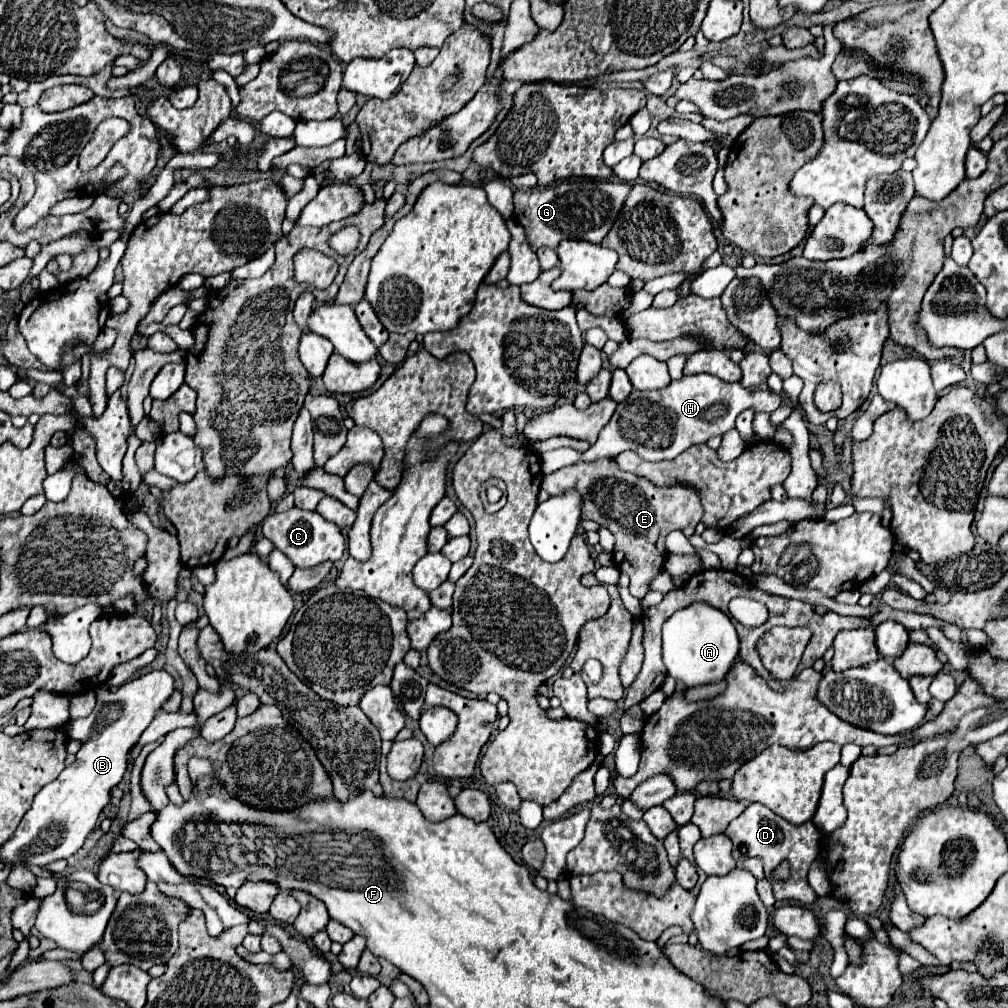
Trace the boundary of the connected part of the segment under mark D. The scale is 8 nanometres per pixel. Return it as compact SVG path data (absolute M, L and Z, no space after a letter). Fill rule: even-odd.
M750 804L736 820L732 820L728 824L724 834L734 842L732 856L736 860L740 860L740 858L760 858L762 860L764 876L772 884L772 892L778 902L796 900L804 906L810 906L818 900L816 892L810 888L810 884L806 880L812 860L816 860L816 856L820 852L820 838L822 838L822 832L812 822L790 824L784 818L780 818L778 814L774 814L770 808L766 808L762 804ZM782 862L788 862L788 866L790 866L788 880L776 880L772 876L776 866Z

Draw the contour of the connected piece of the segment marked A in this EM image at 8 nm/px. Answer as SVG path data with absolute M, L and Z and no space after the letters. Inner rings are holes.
M692 602L686 608L672 614L662 628L664 638L664 664L674 680L682 680L694 688L700 684L720 682L730 670L734 658L740 652L738 634L730 618L708 602Z

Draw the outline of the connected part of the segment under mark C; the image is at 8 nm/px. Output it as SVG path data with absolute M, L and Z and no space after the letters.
M290 508L288 512L282 512L282 514L274 512L262 522L262 534L282 554L286 554L292 560L292 564L298 568L312 568L312 566L318 566L326 560L336 562L342 558L344 548L346 548L346 538L338 530L338 526L324 520L318 512L310 512L310 510Z

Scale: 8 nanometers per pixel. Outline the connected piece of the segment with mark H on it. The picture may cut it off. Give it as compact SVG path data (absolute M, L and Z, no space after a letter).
M692 374L682 376L680 380L672 380L666 388L658 390L660 408L654 408L650 392L646 392L644 402L640 402L640 396L644 396L644 392L632 390L630 396L616 406L616 412L602 428L598 442L592 444L586 452L580 454L570 448L558 448L540 454L542 472L550 474L562 466L574 464L576 458L582 458L586 462L598 458L614 458L624 450L632 450L640 458L652 462L672 460L688 450L692 444L702 444L710 436L722 436L724 432L732 430L734 420L742 410L752 408L754 412L774 412L780 406L780 394L768 390L746 390L742 384L722 382L720 378L710 374Z

